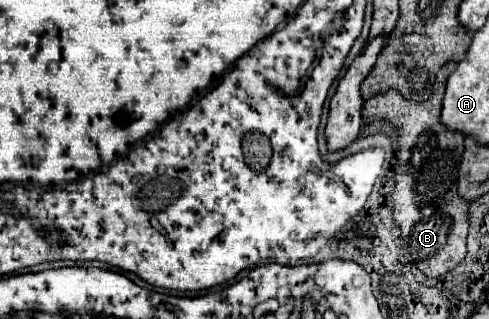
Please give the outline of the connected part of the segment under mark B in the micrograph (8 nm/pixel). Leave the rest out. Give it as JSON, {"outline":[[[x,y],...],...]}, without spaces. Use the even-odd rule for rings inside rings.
{"outline":[[[448,62],[438,70],[434,92],[430,100],[418,104],[406,100],[398,90],[386,90],[364,102],[364,120],[386,118],[398,126],[400,154],[396,166],[396,188],[394,200],[394,222],[402,230],[404,260],[414,264],[426,276],[442,276],[458,266],[466,256],[466,234],[468,234],[468,208],[470,202],[458,196],[458,164],[464,152],[464,132],[446,128],[440,122],[442,96],[448,74],[456,68],[456,62]]]}

